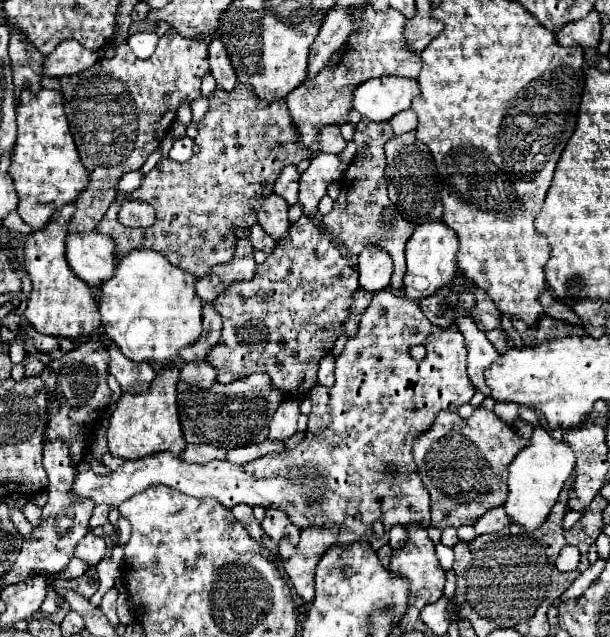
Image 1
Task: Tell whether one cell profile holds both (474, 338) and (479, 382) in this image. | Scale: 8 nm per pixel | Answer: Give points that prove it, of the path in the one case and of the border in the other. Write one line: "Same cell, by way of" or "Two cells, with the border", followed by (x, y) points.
Same cell, by way of (475, 361)

